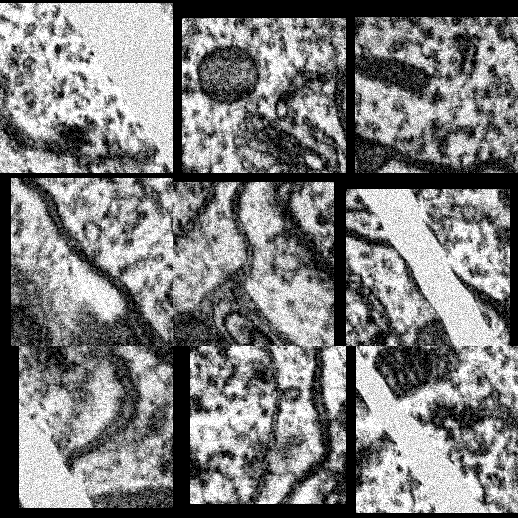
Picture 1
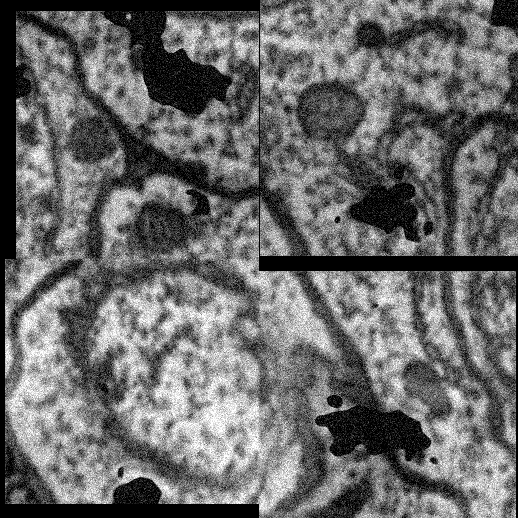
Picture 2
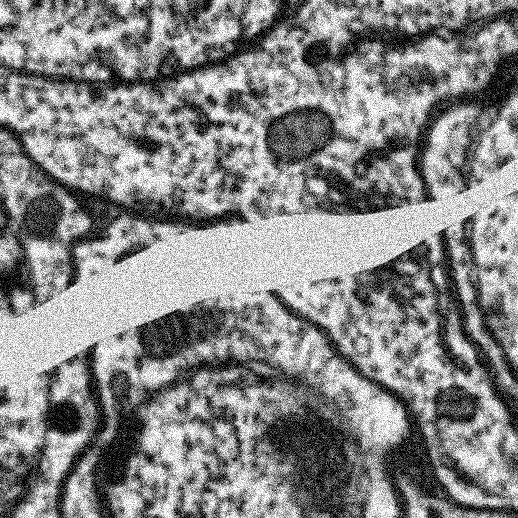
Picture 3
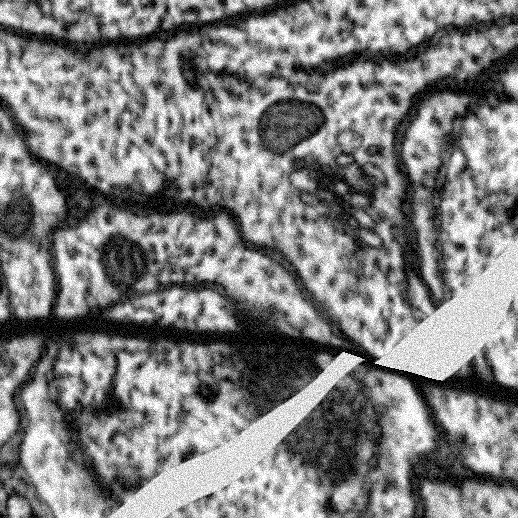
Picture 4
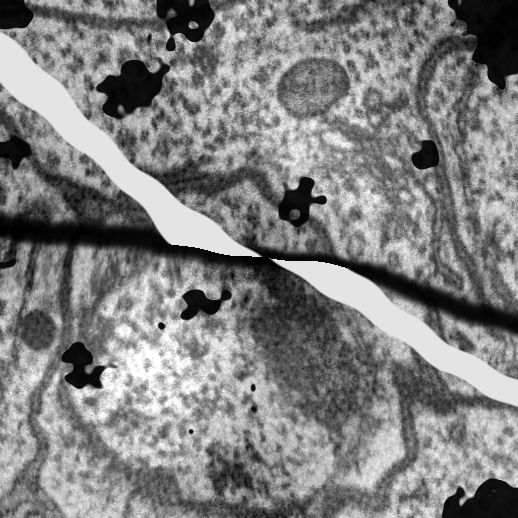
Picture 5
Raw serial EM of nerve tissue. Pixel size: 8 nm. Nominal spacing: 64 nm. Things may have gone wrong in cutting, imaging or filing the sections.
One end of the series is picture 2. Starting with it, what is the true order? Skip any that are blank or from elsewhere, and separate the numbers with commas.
2, 1, 3, 5, 4

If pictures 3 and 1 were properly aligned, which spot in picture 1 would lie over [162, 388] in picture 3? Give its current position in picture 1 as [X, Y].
[377, 433]

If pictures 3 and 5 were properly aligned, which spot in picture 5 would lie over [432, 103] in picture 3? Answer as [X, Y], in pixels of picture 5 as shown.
[438, 52]

